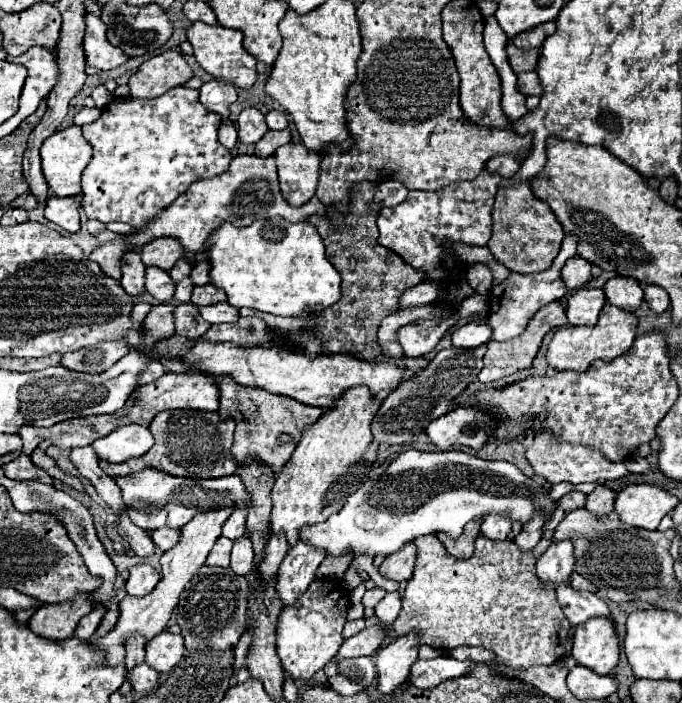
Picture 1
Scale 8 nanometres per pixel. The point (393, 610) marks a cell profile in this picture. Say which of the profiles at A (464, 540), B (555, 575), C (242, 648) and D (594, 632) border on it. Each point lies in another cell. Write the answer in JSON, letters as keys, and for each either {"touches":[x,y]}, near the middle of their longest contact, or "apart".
{"A":"apart","B":"apart","C":"apart","D":"apart"}

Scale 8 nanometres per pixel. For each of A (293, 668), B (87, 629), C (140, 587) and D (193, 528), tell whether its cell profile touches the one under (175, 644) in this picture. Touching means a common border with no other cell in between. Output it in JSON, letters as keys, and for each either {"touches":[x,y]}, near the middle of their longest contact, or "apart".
{"A":"apart","B":"apart","C":"apart","D":{"touches":[156,634]}}

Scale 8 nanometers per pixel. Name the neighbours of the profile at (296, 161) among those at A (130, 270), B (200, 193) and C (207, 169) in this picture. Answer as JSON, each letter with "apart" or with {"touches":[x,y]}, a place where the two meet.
{"A":"apart","B":{"touches":[281,191]},"C":"apart"}

